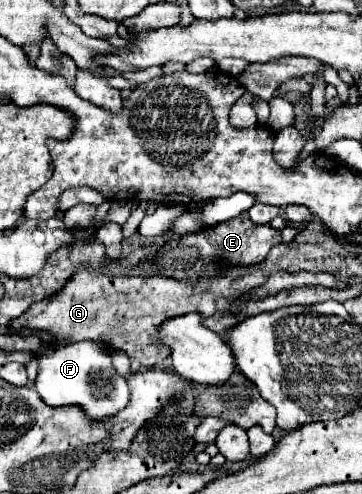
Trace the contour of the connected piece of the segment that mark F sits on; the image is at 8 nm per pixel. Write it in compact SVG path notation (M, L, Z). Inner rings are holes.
M78 342L62 348L48 348L40 358L40 368L36 376L36 392L48 406L80 404L90 418L106 418L116 414L128 402L128 386L124 376L116 374L110 364L110 354L102 348L102 342Z

